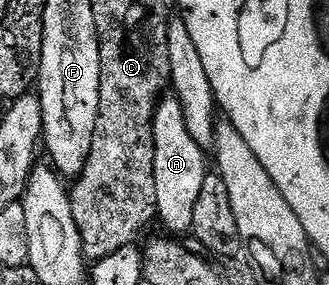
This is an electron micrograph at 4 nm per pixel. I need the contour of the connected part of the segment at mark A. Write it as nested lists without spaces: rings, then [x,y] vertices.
[[[167,95],[156,104],[155,114],[151,120],[153,131],[153,179],[157,183],[157,221],[163,224],[168,234],[187,235],[193,227],[193,207],[197,207],[197,199],[201,196],[201,183],[205,183],[209,166],[204,149],[189,135],[189,127],[185,127],[185,115],[178,96]]]

